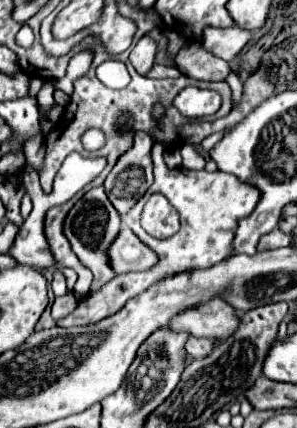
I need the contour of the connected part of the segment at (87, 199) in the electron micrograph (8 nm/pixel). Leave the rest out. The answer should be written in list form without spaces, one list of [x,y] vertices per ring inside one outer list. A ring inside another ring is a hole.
[[[104,187],[90,189],[72,207],[72,211],[68,213],[66,223],[64,223],[64,233],[66,233],[74,253],[82,261],[82,265],[86,265],[94,273],[94,281],[92,281],[94,291],[98,291],[100,287],[104,287],[104,283],[108,283],[110,279],[116,277],[116,271],[112,271],[112,267],[108,263],[108,247],[112,245],[112,239],[116,239],[116,235],[120,233],[120,215],[108,201]]]

